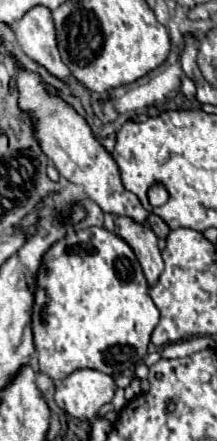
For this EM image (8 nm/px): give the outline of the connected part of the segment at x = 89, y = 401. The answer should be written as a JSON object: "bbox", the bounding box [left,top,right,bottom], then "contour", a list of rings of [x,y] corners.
{"bbox":[55,368,117,420],"contour":[[[83,368],[55,382],[55,402],[73,418],[89,420],[95,418],[103,404],[111,402],[115,388],[117,386],[111,376]]]}

